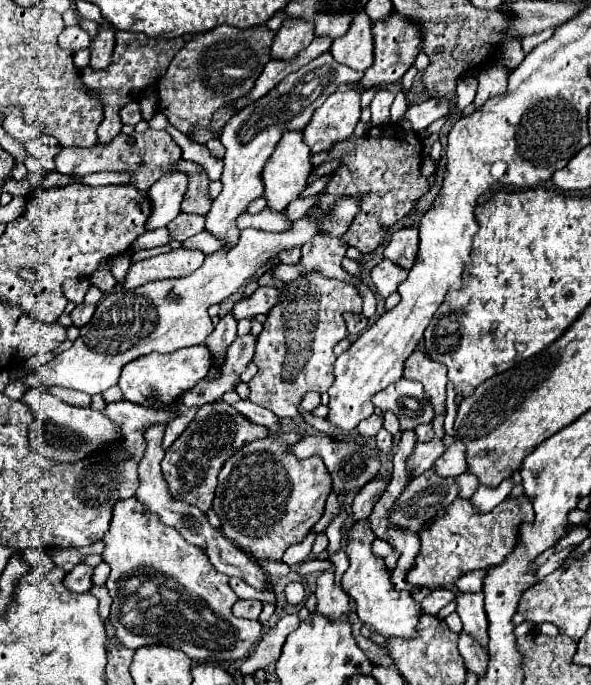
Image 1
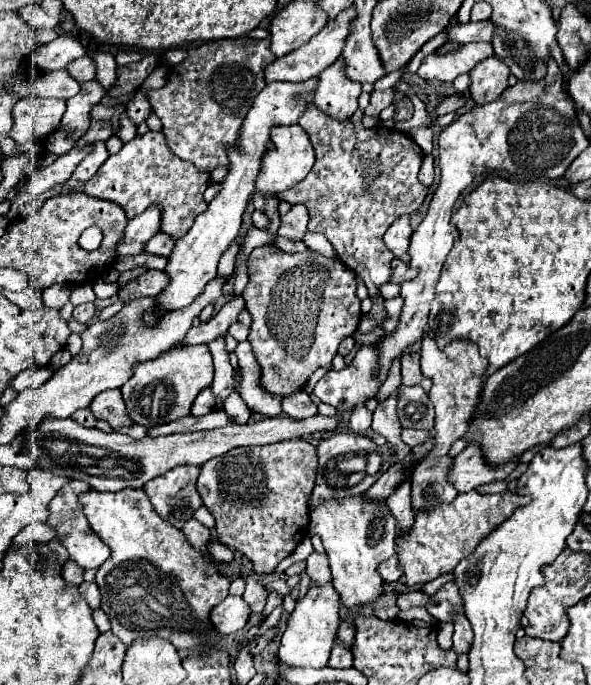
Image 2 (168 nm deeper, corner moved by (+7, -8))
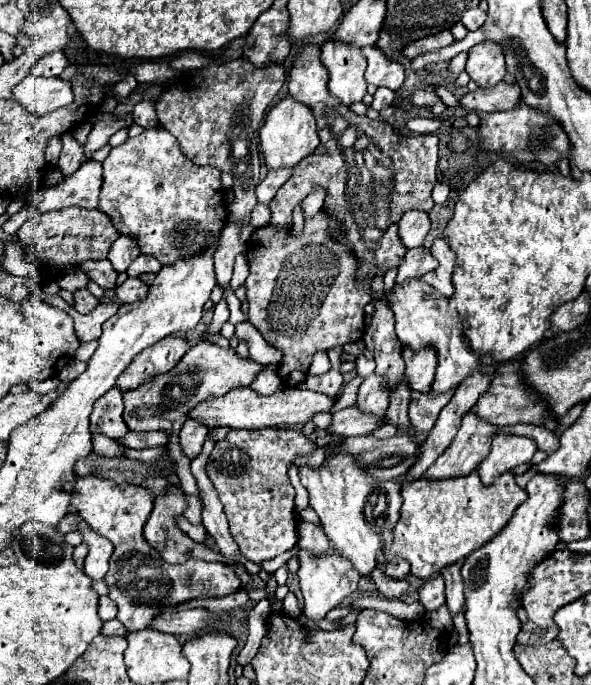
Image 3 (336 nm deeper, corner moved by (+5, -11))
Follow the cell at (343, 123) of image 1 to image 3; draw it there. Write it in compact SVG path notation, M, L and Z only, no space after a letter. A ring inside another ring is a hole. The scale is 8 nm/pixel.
M328 40L322 44L320 60L328 70L328 92L336 96L344 106L360 102L366 94L366 60L360 48Z

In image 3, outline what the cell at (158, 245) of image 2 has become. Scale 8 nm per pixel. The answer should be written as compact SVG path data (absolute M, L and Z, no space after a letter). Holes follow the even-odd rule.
M140 254L130 266L128 266L128 276L140 276L144 272L158 272L160 270L160 262L154 258L154 256L146 256L146 254Z

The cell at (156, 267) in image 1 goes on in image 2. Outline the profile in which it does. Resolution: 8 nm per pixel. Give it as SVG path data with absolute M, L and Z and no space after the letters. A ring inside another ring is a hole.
M150 269L148 273L132 279L124 287L118 289L118 297L122 303L130 303L140 297L156 297L158 291L162 291L162 285L166 285L166 273Z

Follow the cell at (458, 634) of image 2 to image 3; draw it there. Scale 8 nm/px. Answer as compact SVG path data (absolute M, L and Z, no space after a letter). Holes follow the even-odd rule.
M452 564L452 566L444 568L442 576L444 576L444 580L446 580L446 606L448 606L450 614L456 616L456 614L462 612L462 608L464 608L460 566L458 566L458 564Z

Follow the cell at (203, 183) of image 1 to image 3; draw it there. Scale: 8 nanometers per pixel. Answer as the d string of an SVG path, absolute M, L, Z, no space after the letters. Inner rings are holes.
M162 126L144 130L136 138L128 138L122 146L112 148L104 160L104 182L100 190L100 210L108 214L120 234L138 238L142 254L154 254L162 264L172 264L202 250L204 232L220 232L226 222L224 190L220 172L212 166L196 166L182 154L176 138Z

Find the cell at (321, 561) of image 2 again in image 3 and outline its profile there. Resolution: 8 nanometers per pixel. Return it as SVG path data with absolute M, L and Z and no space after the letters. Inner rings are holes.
M300 522L298 534L300 534L300 540L298 540L300 550L312 552L314 556L324 556L324 552L330 548L330 542L328 542L326 534L316 524Z

